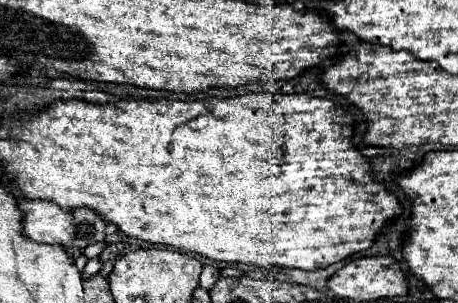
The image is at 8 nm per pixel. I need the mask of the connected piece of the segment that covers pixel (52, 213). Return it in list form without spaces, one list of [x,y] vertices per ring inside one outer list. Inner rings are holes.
[[[24,197],[18,199],[18,207],[24,213],[24,235],[38,241],[38,243],[60,243],[66,249],[72,249],[72,247],[84,249],[90,243],[104,241],[104,237],[106,237],[106,233],[104,233],[106,221],[92,209],[80,207],[76,211],[68,211],[68,209],[58,207],[52,201],[24,199]]]

